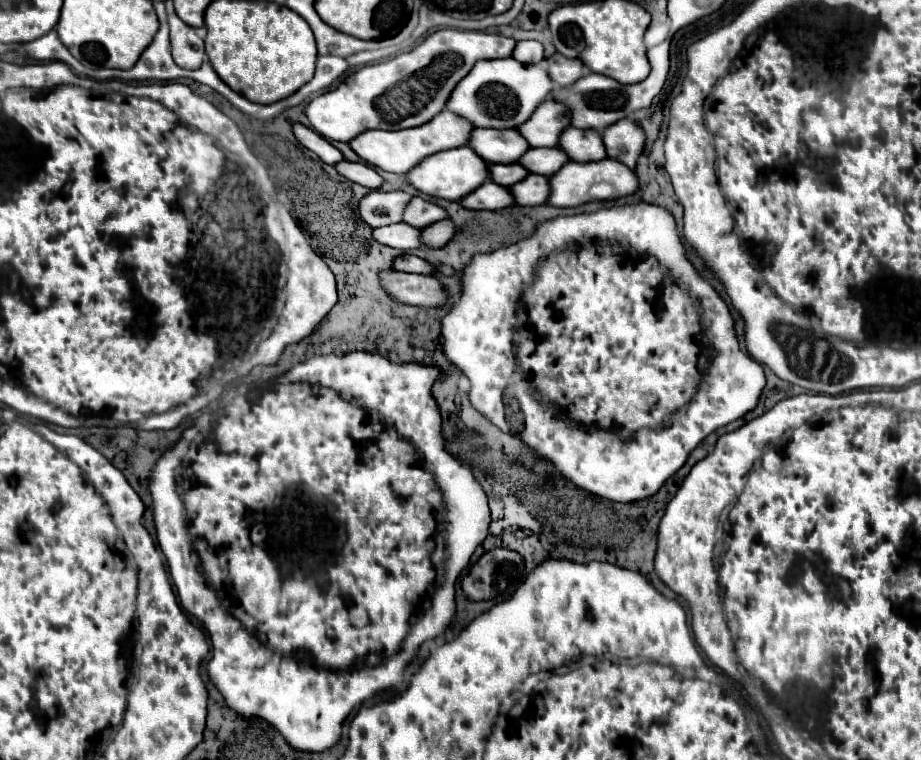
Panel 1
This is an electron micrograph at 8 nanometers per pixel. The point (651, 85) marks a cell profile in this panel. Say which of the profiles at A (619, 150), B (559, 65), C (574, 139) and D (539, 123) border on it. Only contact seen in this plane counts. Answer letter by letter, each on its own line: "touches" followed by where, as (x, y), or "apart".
A: touches (613, 123)
B: touches (578, 78)
C: touches (585, 129)
D: touches (564, 105)

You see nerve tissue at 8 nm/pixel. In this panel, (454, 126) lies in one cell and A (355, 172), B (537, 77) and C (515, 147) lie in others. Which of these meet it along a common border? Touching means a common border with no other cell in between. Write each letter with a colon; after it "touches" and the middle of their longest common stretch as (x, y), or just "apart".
A: touches (372, 166)
B: touches (461, 116)
C: touches (468, 136)

